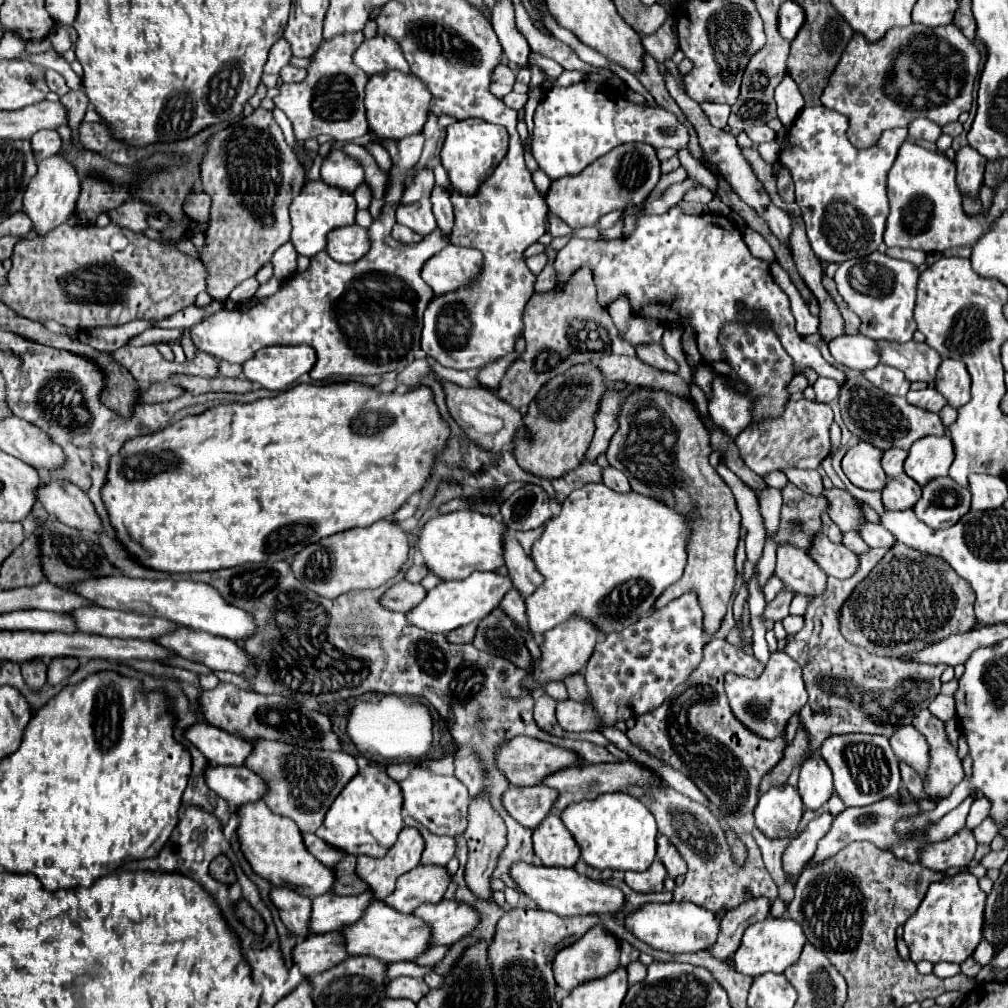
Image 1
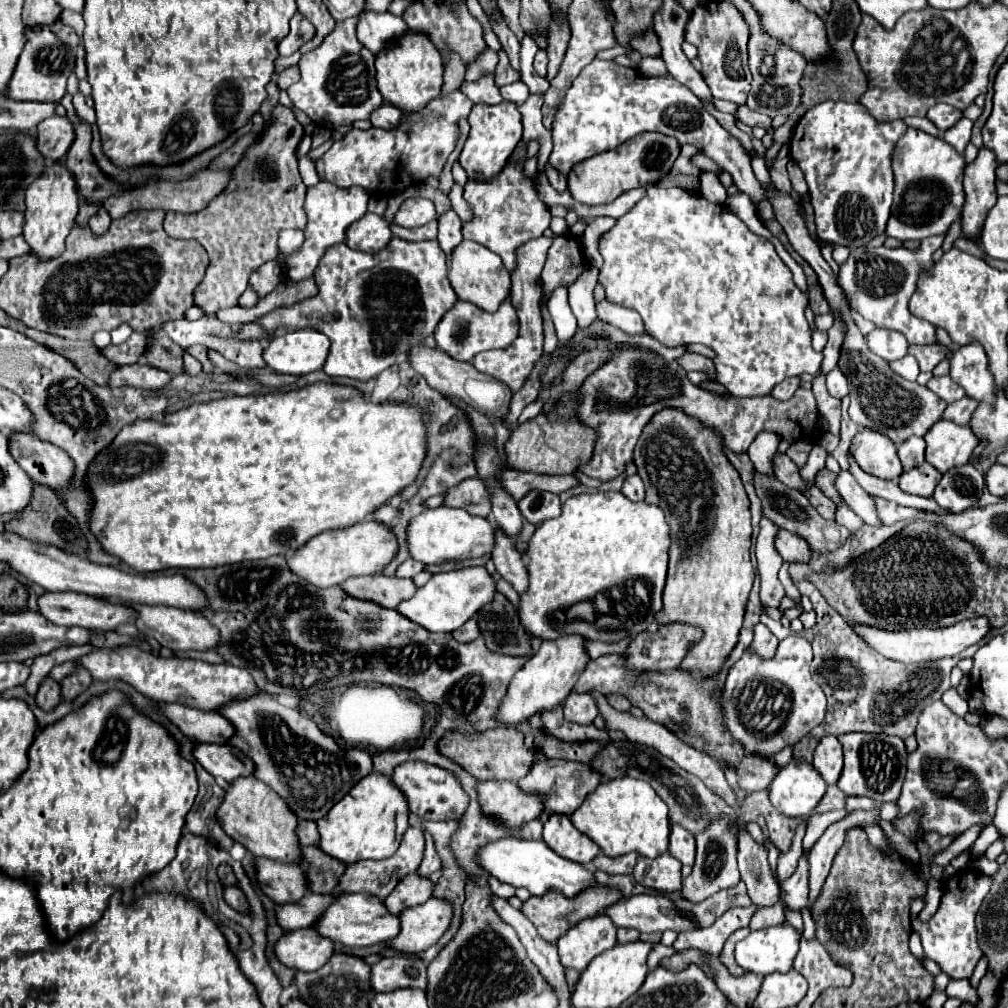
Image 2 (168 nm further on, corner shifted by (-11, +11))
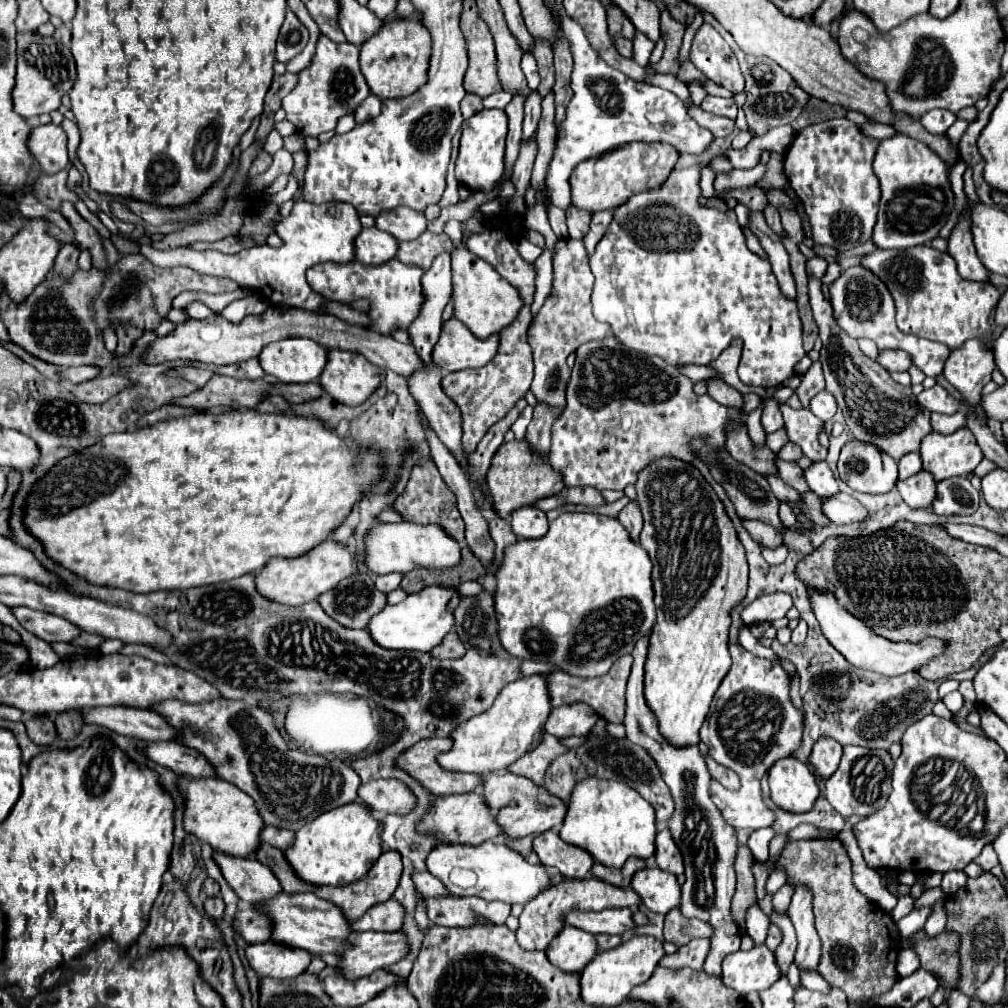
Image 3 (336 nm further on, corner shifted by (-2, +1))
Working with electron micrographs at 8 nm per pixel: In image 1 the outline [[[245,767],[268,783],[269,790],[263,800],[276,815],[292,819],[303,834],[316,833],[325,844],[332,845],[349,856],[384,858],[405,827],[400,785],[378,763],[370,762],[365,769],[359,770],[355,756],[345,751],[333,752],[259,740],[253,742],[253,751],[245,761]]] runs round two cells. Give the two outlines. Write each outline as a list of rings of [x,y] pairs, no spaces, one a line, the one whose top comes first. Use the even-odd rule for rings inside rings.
[[[268,740],[253,742],[253,751],[245,761],[245,767],[268,783],[269,790],[263,800],[269,809],[276,815],[292,819],[303,834],[315,834],[320,830],[336,797],[359,773],[355,756],[345,751],[310,749]]]
[[[370,762],[344,786],[316,834],[325,844],[332,845],[349,856],[384,858],[405,827],[403,813],[403,796],[399,783],[391,779],[388,773],[380,768],[380,764]]]

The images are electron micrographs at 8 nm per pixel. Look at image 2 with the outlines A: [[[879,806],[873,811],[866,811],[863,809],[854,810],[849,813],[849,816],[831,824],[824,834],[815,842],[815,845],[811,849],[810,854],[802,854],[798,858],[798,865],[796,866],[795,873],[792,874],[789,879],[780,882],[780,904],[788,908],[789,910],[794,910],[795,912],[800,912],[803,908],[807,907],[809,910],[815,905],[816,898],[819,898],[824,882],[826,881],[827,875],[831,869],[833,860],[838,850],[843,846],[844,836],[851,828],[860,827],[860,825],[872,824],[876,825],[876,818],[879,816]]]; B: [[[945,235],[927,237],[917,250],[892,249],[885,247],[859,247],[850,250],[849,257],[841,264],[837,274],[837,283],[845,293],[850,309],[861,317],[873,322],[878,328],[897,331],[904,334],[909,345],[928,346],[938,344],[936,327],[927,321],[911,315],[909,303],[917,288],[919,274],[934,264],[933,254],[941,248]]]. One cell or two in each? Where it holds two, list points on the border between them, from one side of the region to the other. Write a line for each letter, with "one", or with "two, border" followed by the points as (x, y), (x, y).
A: two, border (808, 855), (806, 857), (808, 866), (807, 906)
B: one

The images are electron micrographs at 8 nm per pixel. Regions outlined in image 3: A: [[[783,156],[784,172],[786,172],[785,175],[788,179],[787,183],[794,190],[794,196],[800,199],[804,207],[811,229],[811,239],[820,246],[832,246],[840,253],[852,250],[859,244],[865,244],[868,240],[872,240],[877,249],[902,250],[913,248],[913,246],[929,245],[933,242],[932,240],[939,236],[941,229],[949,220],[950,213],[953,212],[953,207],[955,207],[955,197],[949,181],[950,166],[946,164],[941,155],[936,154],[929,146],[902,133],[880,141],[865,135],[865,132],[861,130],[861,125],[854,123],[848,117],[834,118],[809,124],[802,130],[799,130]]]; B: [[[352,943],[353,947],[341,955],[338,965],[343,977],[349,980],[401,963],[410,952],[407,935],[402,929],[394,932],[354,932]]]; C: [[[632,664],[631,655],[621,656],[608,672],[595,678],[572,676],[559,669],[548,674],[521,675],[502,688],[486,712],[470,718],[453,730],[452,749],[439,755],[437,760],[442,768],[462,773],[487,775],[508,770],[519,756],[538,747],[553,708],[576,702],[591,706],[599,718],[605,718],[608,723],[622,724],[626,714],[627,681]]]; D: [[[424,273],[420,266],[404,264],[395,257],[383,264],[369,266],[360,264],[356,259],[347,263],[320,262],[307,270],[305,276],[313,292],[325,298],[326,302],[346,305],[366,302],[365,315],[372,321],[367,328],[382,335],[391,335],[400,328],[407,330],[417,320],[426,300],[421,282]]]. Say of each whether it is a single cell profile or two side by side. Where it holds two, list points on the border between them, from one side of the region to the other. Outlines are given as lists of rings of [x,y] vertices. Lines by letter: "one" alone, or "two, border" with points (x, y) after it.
A: two, border (881, 141), (872, 160), (872, 170), (879, 183), (880, 199), (871, 239)
B: one
C: two, border (546, 674), (549, 700), (553, 707)
D: one

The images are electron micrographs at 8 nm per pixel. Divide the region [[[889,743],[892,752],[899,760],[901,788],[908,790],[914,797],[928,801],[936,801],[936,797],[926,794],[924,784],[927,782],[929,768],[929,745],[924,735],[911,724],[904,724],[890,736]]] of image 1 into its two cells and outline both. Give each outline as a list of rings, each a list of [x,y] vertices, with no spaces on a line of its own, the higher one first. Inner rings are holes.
[[[904,724],[890,736],[892,752],[899,761],[907,763],[919,776],[927,782],[929,768],[929,745],[924,735],[911,724]]]
[[[903,761],[898,763],[900,771],[901,788],[908,790],[914,797],[928,801],[936,801],[936,797],[926,794],[924,782],[919,779],[918,774],[912,767]]]

